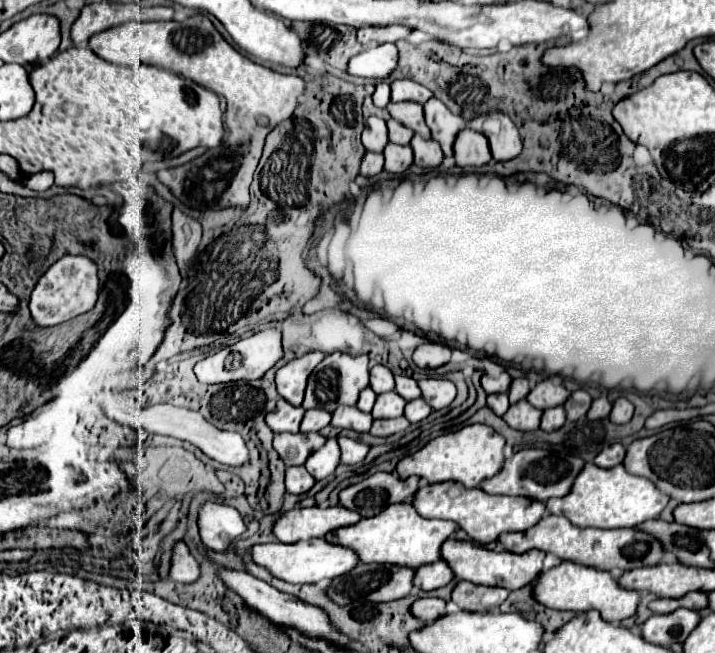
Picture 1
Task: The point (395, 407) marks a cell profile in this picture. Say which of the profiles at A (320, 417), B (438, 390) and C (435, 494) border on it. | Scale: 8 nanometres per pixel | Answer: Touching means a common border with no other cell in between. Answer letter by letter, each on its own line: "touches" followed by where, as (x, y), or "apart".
A: apart
B: apart
C: apart

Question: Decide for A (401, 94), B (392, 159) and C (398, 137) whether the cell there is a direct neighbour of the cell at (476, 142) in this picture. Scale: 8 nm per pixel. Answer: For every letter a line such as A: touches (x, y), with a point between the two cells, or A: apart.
A: apart
B: apart
C: apart

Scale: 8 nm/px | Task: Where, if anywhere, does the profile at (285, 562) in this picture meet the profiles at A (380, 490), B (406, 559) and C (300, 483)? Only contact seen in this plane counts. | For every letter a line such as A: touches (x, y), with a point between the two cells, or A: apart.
A: apart
B: touches (343, 546)
C: apart

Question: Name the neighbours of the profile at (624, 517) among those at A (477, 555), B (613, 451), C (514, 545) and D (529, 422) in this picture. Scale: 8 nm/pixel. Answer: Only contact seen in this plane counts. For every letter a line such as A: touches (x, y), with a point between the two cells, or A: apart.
A: apart
B: touches (605, 468)
C: touches (588, 527)
D: apart

